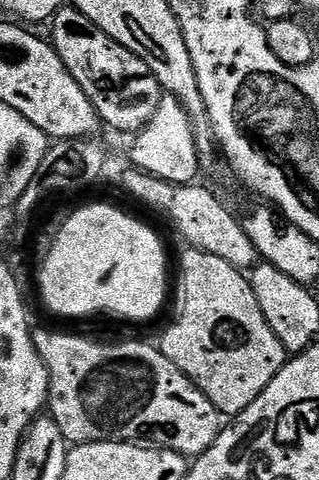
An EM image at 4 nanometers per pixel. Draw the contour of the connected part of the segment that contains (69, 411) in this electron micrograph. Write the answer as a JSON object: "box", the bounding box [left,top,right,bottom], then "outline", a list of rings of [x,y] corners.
{"box":[33,331,223,457],"outline":[[[33,331],[33,344],[43,361],[43,365],[49,374],[49,402],[47,404],[48,414],[59,426],[63,437],[73,445],[83,443],[123,443],[126,441],[140,440],[142,444],[161,448],[162,451],[174,451],[186,457],[196,457],[203,454],[217,440],[218,433],[223,426],[221,412],[211,405],[211,401],[193,383],[193,380],[178,369],[165,354],[160,346],[149,343],[96,343],[93,339],[84,339],[81,335],[64,335],[61,331]]]}

